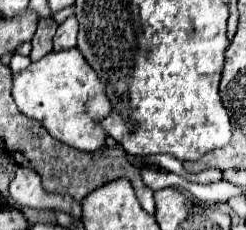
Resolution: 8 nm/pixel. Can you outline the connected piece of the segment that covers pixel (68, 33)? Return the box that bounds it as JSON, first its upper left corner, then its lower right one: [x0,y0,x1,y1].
[53,17,77,51]

